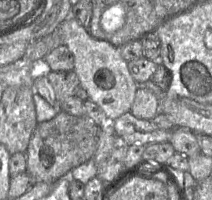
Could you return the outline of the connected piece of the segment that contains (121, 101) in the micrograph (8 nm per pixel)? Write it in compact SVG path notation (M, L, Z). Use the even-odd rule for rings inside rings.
M69 17L58 29L62 45L74 56L74 69L80 86L88 93L89 100L97 104L110 122L130 112L134 103L138 84L131 76L128 62L119 52L119 47L90 35L75 18Z

